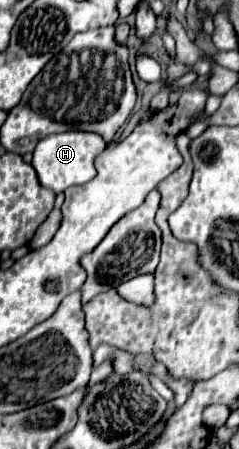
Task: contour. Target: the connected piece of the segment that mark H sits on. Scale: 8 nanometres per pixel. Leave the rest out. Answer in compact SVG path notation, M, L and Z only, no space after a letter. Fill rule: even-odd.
M64 132L64 134L52 134L46 136L34 150L34 158L32 158L32 166L38 174L38 180L44 188L54 190L56 194L64 192L70 186L80 186L86 184L88 180L92 180L96 176L96 168L94 168L94 158L106 148L106 142L102 140L102 136L94 134L94 132Z

